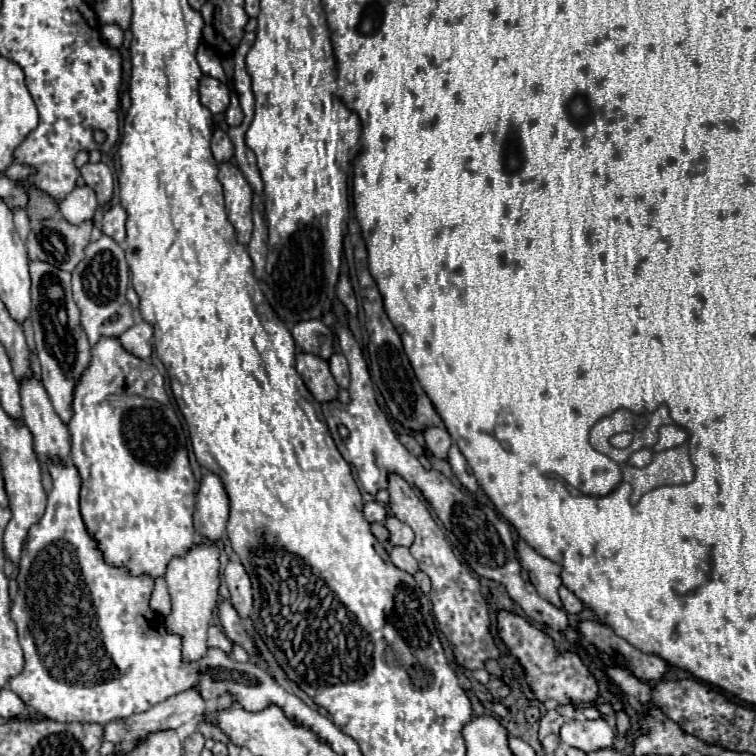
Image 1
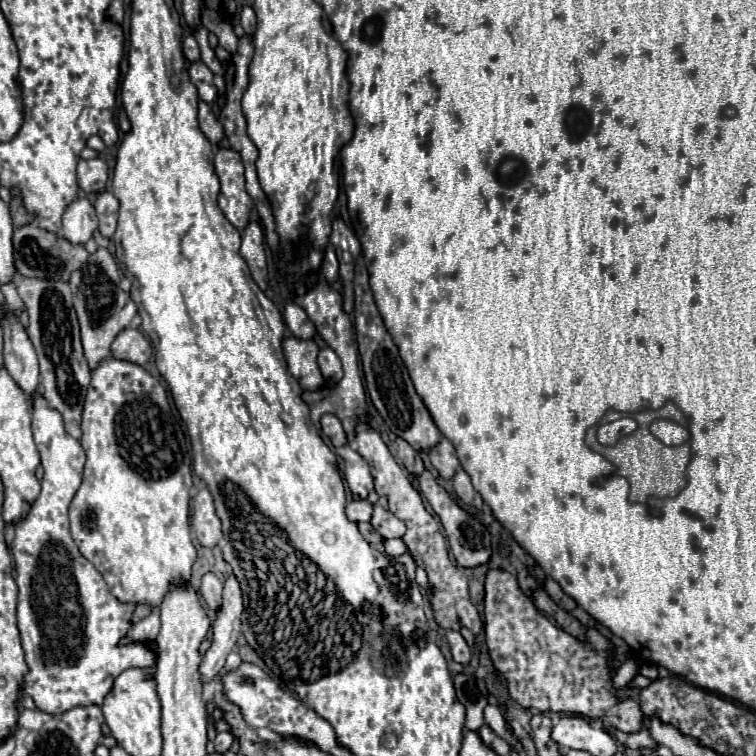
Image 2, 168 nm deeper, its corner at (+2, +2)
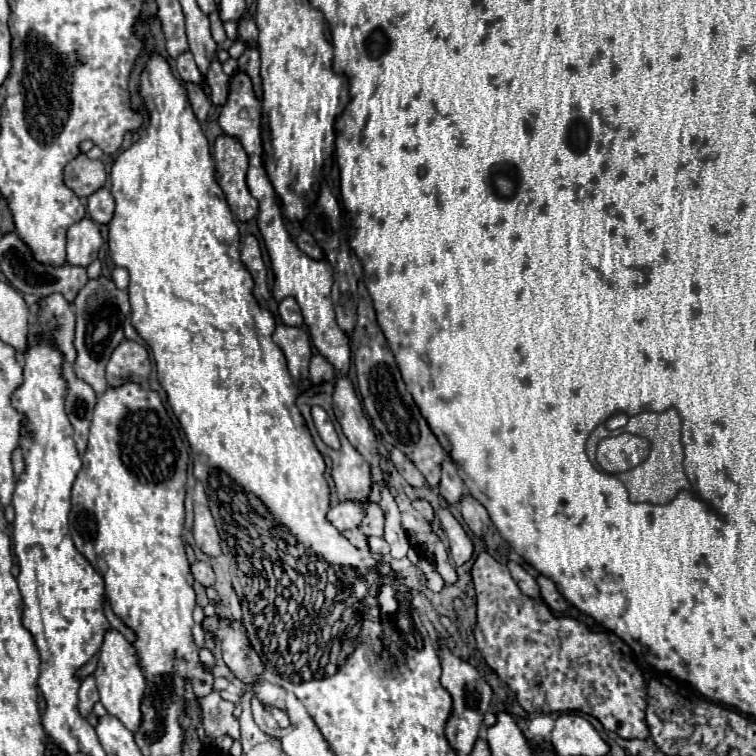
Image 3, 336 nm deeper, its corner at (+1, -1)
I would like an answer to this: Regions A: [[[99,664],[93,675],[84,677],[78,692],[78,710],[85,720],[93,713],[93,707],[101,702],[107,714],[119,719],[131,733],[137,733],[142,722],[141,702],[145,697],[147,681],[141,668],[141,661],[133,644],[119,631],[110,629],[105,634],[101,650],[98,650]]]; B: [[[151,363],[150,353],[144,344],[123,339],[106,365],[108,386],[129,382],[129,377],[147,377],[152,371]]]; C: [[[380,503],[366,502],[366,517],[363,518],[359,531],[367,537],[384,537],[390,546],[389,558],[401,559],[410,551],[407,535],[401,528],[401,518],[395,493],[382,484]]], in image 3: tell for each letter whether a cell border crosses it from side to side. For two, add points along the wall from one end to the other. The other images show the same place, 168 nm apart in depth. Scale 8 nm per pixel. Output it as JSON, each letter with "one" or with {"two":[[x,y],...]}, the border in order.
{"A":{"two":[[94,674],[93,678],[100,701]]},"B":"one","C":{"two":[[379,504],[378,506],[384,516],[383,535]]}}

